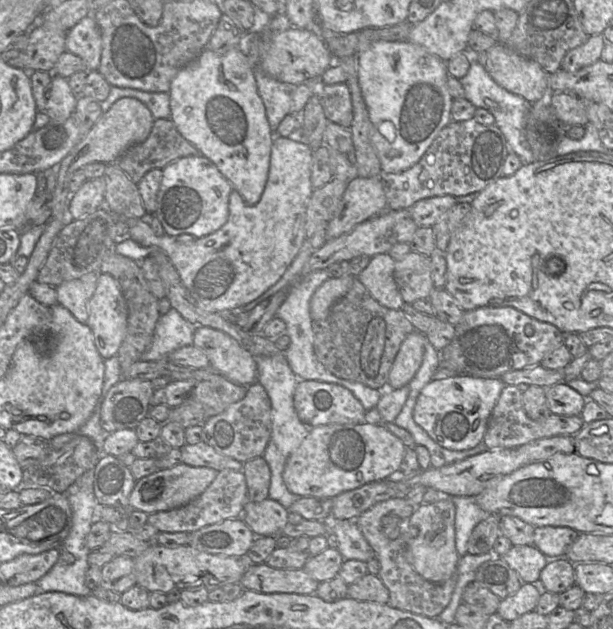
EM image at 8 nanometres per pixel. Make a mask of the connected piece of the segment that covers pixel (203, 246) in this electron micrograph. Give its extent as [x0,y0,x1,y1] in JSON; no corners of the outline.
[124,134,314,313]

